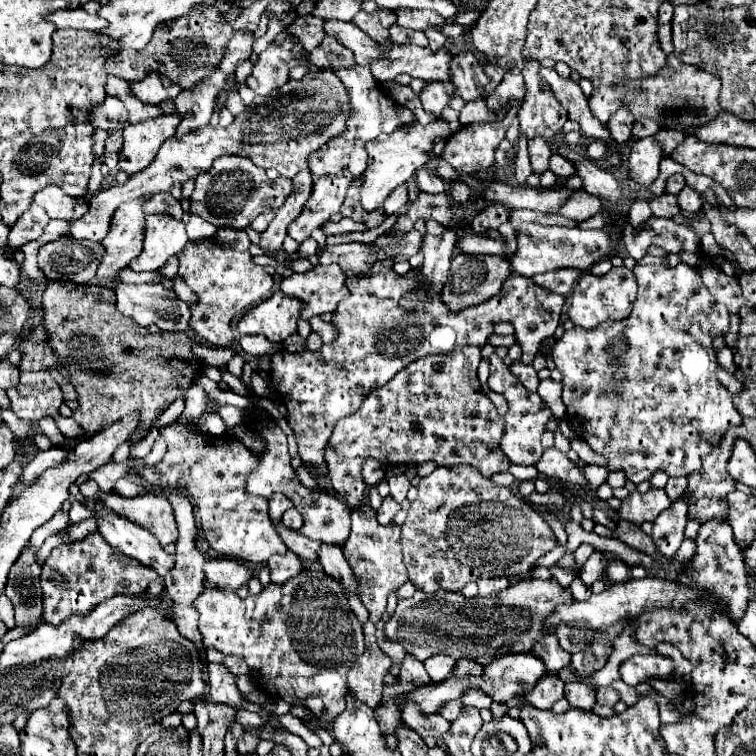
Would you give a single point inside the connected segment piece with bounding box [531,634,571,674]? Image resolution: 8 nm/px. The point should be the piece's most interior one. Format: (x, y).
(555, 658)

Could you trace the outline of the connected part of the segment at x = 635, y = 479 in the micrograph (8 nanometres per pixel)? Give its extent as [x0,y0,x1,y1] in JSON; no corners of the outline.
[553,264,741,484]

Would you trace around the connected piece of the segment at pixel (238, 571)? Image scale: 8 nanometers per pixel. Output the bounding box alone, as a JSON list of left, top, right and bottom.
[203,558,251,592]

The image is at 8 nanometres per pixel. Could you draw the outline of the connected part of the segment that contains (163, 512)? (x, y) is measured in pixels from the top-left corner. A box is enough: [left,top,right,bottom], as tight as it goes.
[103,492,177,546]

